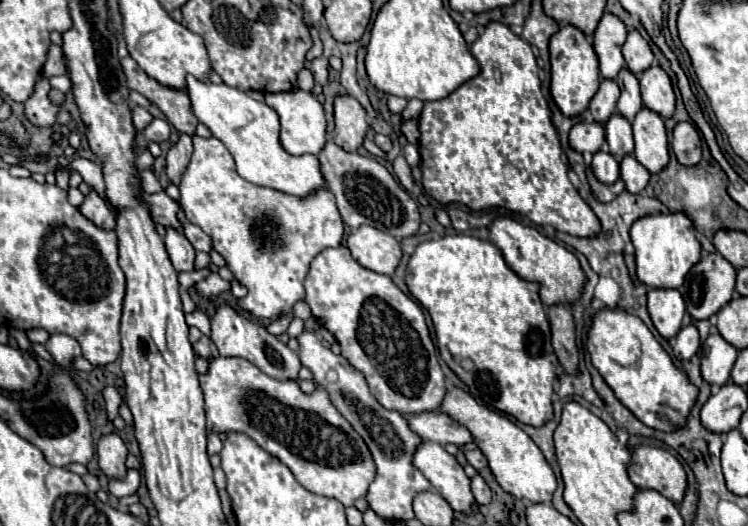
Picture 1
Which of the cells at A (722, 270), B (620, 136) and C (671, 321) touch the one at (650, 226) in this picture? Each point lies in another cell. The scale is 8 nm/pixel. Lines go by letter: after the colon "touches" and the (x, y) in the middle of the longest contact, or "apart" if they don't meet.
A: touches (689, 271)
B: apart
C: touches (664, 288)

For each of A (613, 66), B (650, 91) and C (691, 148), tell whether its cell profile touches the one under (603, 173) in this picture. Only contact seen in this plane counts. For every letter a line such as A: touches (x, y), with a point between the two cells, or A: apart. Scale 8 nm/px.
A: apart
B: apart
C: apart

